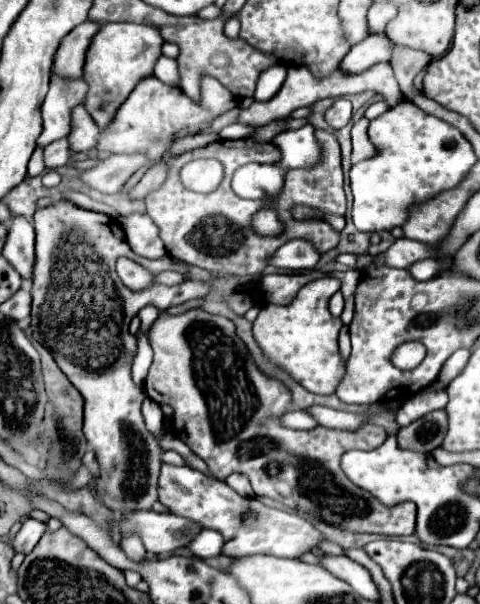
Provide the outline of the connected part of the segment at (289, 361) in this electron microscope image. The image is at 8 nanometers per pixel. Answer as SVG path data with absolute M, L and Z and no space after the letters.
M332 276L314 280L298 292L290 306L266 304L252 326L252 336L262 354L310 392L332 394L344 376L344 364L338 352L342 320L334 318L328 310L328 300L338 290L340 284Z

